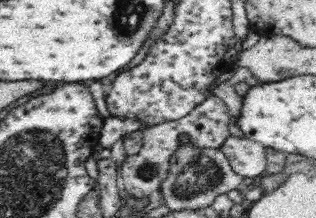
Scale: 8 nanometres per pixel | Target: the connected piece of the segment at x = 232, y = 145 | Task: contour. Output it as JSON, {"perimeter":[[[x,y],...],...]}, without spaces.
{"perimeter":[[[231,135],[221,151],[231,168],[243,177],[254,178],[267,168],[266,148],[252,139]]]}

